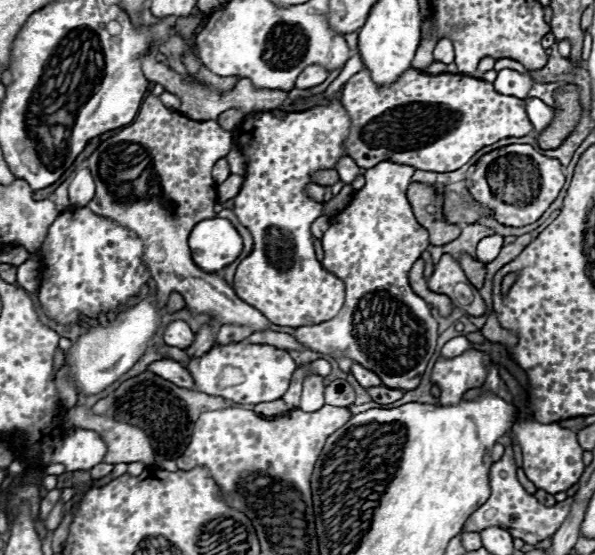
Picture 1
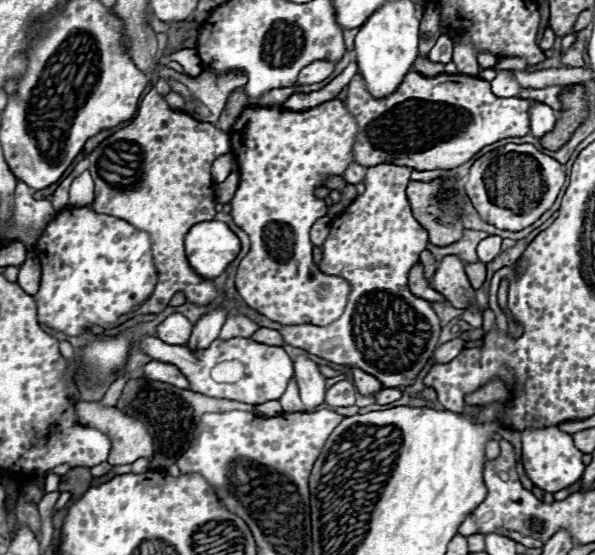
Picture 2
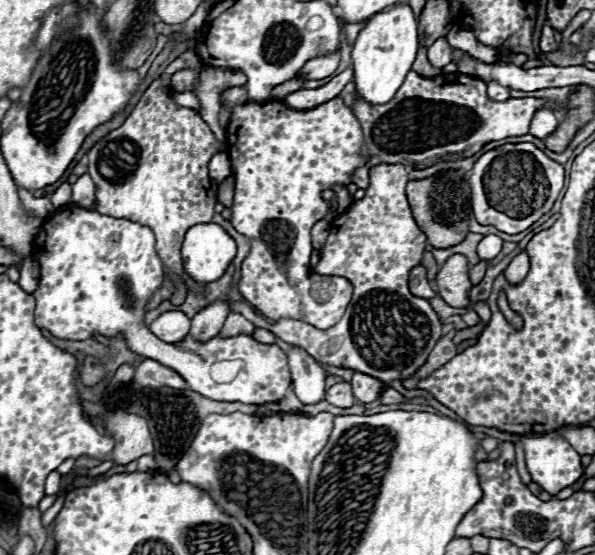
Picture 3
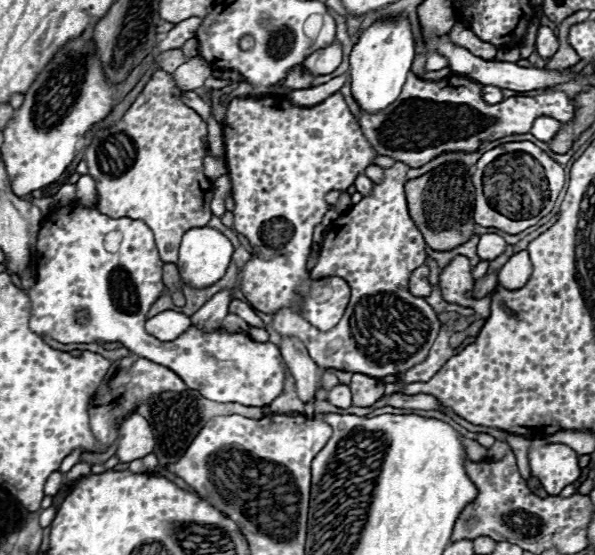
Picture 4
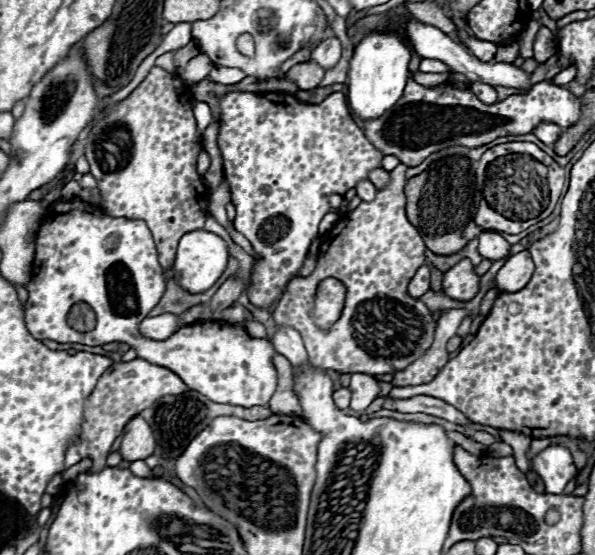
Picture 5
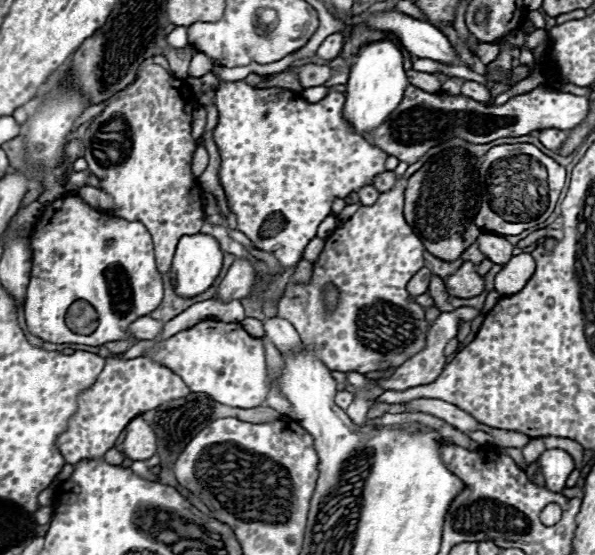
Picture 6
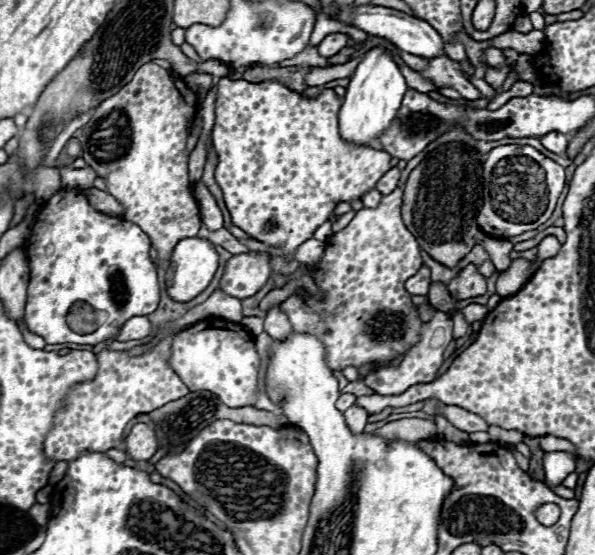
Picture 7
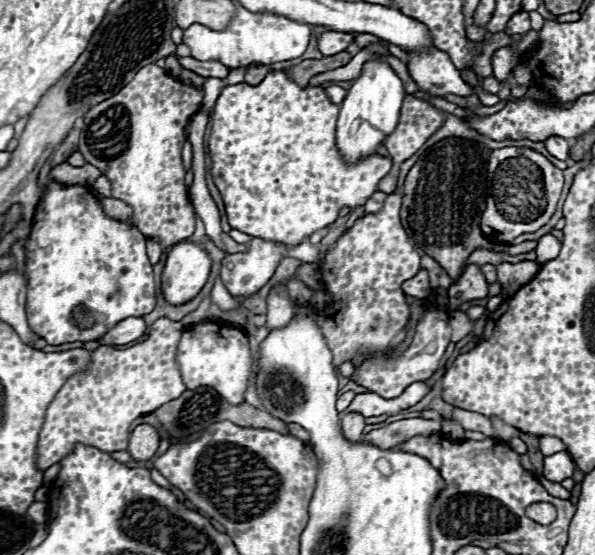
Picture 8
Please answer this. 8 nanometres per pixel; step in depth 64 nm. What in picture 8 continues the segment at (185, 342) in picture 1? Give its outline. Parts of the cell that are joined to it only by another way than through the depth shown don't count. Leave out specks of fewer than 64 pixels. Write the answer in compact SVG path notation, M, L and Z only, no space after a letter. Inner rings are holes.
M126 318L120 324L116 324L108 334L100 338L100 344L116 346L116 344L128 344L132 340L138 340L146 334L146 322L144 318Z

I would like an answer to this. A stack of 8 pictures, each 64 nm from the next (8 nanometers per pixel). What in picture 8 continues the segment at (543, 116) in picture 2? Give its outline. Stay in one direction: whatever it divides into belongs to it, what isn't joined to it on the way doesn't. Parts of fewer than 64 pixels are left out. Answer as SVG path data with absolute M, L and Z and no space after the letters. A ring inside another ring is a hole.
M546 138L546 148L552 156L560 158L560 160L568 160L568 150L570 150L570 142L564 138Z

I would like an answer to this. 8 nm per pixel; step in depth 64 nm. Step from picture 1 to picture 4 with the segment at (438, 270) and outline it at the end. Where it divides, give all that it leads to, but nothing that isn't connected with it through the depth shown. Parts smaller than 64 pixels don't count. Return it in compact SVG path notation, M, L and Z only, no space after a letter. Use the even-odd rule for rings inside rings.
M456 256L440 274L440 292L446 302L460 304L460 306L472 306L472 266L468 264L466 256Z

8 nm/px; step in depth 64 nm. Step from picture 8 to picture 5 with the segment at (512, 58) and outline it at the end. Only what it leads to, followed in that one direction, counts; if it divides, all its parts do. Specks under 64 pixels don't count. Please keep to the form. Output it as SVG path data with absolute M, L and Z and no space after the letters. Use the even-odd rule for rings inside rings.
M456 30L456 34L458 34L458 40L464 42L464 44L468 46L468 50L483 62L489 62L494 58L498 49L497 44L478 40L478 38L474 38L474 36L468 36L466 30L462 30L462 32Z

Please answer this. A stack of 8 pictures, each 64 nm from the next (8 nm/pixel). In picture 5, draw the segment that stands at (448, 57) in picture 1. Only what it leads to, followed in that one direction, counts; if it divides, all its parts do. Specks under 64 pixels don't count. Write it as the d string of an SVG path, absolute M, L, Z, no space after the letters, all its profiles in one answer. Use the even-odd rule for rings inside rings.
M424 58L420 62L420 70L426 70L426 72L446 72L448 66L440 60L434 60L434 58Z

